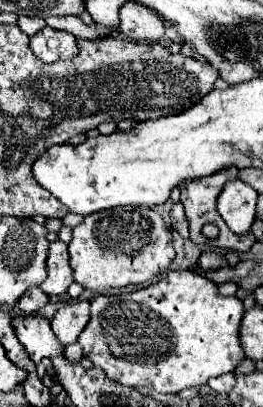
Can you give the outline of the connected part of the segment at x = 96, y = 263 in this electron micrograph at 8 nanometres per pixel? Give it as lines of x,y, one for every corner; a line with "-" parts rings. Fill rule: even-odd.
114,207
90,213
74,227
68,255
74,281
88,291
106,293
116,287
154,281
174,259
174,247
164,219
150,207

